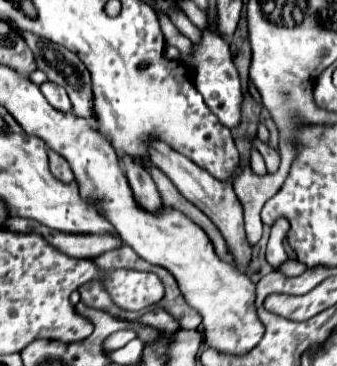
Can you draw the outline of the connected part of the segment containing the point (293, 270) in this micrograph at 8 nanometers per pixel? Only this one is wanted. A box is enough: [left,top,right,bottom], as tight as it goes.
[279,260,307,276]

